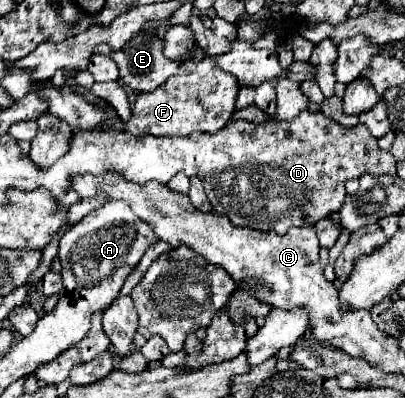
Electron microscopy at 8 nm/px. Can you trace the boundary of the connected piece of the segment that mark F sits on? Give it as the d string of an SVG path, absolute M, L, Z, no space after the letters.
M212 58L202 62L184 62L182 70L172 76L156 92L136 96L132 106L132 118L124 126L126 132L134 136L154 134L154 136L190 136L194 132L218 132L230 120L236 108L238 80L228 72L222 72Z

